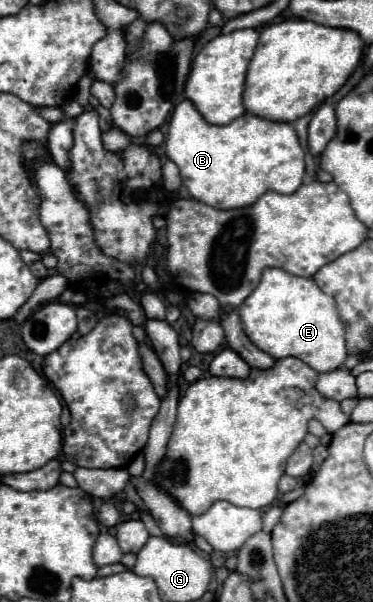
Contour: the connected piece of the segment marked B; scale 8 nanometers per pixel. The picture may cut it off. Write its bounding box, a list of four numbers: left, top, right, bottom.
[165,101,304,209]

